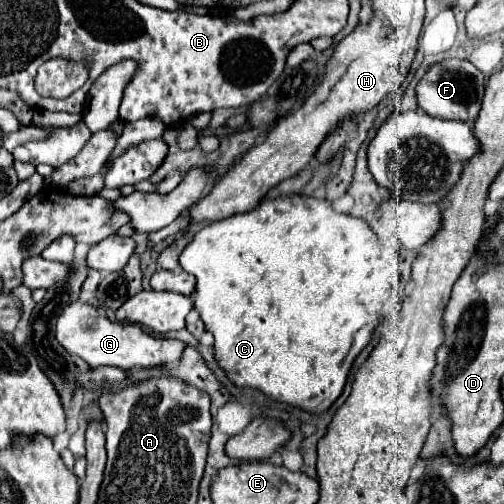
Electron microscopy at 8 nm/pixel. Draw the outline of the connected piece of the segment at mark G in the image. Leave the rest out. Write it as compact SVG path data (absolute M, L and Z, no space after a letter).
M76 301L72 307L66 307L56 321L56 341L70 353L84 359L90 367L120 367L120 369L134 369L134 367L154 367L164 363L178 361L182 349L186 347L182 341L176 339L156 339L150 333L142 331L138 325L110 321L102 311L94 305Z

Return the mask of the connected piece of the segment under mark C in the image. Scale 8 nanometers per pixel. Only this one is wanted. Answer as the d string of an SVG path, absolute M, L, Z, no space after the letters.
M288 195L280 199L262 199L260 205L248 213L234 215L222 221L214 221L200 229L196 237L188 243L188 247L180 255L180 265L186 273L196 277L196 301L194 309L200 313L200 319L216 339L214 343L214 357L218 367L226 373L226 377L238 389L258 389L270 401L280 401L292 407L300 407L308 413L320 415L330 409L330 405L340 397L352 361L356 355L366 347L370 335L378 323L378 311L382 303L390 297L390 263L382 259L382 245L378 243L374 231L368 227L366 221L358 217L350 217L344 213L336 213L326 199L312 199L306 195Z

